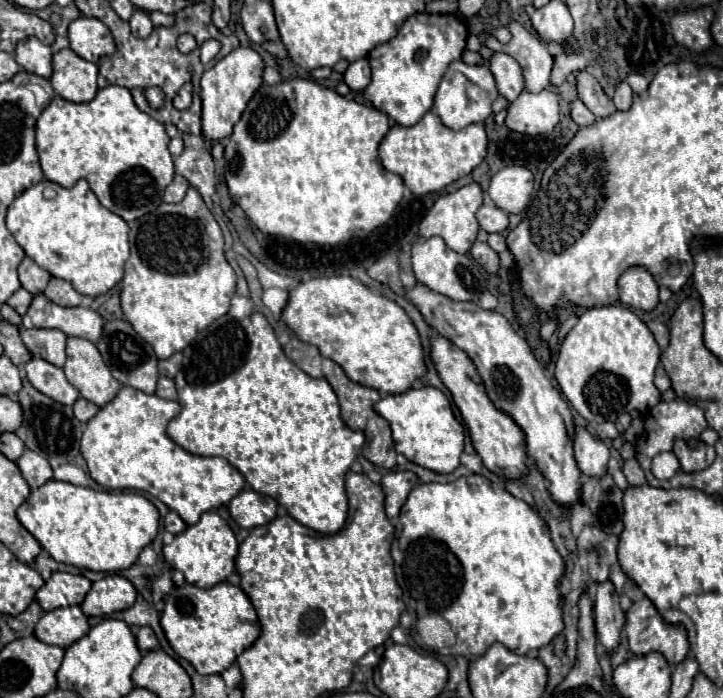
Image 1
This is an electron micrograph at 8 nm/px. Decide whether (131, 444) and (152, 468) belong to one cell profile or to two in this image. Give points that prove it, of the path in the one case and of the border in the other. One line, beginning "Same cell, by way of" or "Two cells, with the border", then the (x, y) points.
Same cell, by way of (125, 463), (134, 466)

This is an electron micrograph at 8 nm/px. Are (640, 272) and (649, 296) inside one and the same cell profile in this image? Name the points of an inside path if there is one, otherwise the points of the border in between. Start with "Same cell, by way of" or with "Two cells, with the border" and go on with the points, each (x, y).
Same cell, by way of (650, 284)

